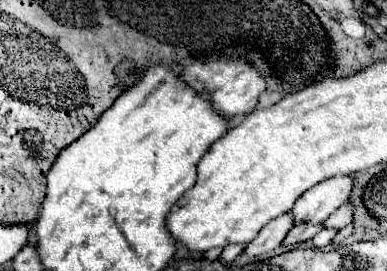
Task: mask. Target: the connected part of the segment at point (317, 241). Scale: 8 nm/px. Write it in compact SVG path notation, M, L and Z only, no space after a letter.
M323 228L318 232L312 239L311 244L314 248L323 248L330 244L331 240L338 233L338 229L334 228Z

